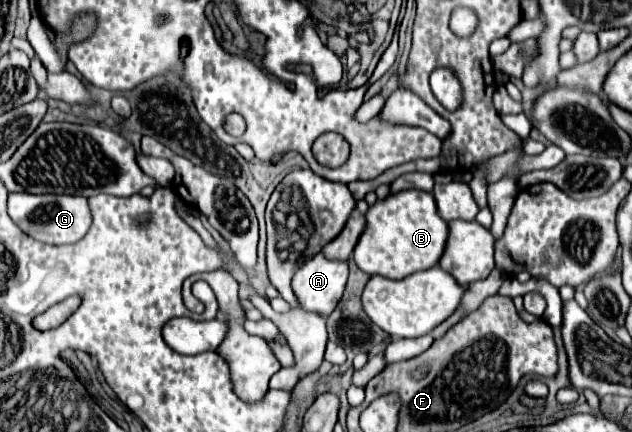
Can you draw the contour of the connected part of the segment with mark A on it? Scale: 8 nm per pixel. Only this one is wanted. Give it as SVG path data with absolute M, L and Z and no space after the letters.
M322 253L308 259L292 279L292 291L298 307L310 313L328 317L338 305L348 279L346 261L330 261Z

